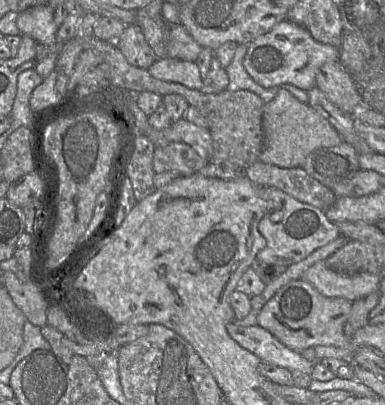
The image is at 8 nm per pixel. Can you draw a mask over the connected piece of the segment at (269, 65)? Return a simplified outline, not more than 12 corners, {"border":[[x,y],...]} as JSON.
{"border":[[284,19],[248,44],[243,65],[264,88],[308,91],[340,48]]}

